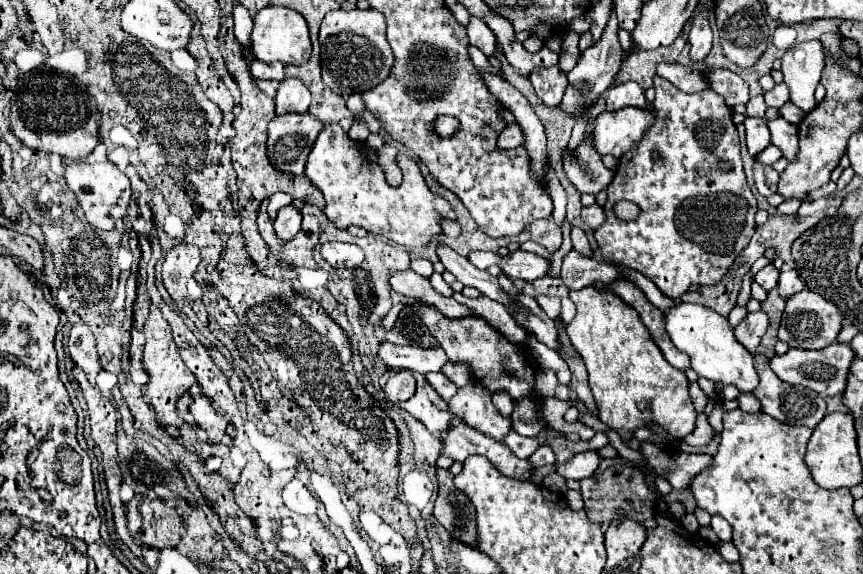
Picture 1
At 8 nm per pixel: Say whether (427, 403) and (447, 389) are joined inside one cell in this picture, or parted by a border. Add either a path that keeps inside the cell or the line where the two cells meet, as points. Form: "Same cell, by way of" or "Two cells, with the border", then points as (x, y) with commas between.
Two cells, with the border (425, 377), (429, 385), (439, 394), (439, 397), (443, 401), (448, 402)

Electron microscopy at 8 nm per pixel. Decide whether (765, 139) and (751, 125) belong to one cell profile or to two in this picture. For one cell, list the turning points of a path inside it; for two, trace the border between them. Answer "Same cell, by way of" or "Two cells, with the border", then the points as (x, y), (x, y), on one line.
Same cell, by way of (756, 134)

